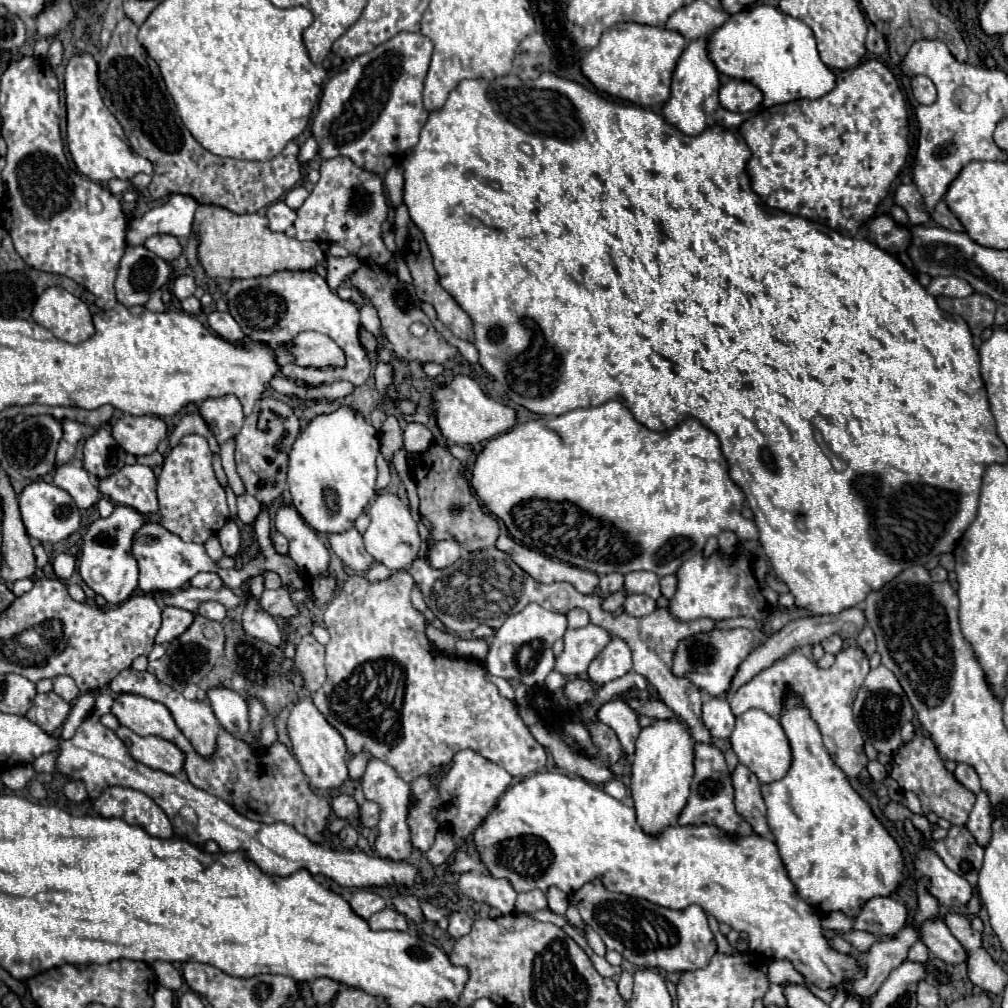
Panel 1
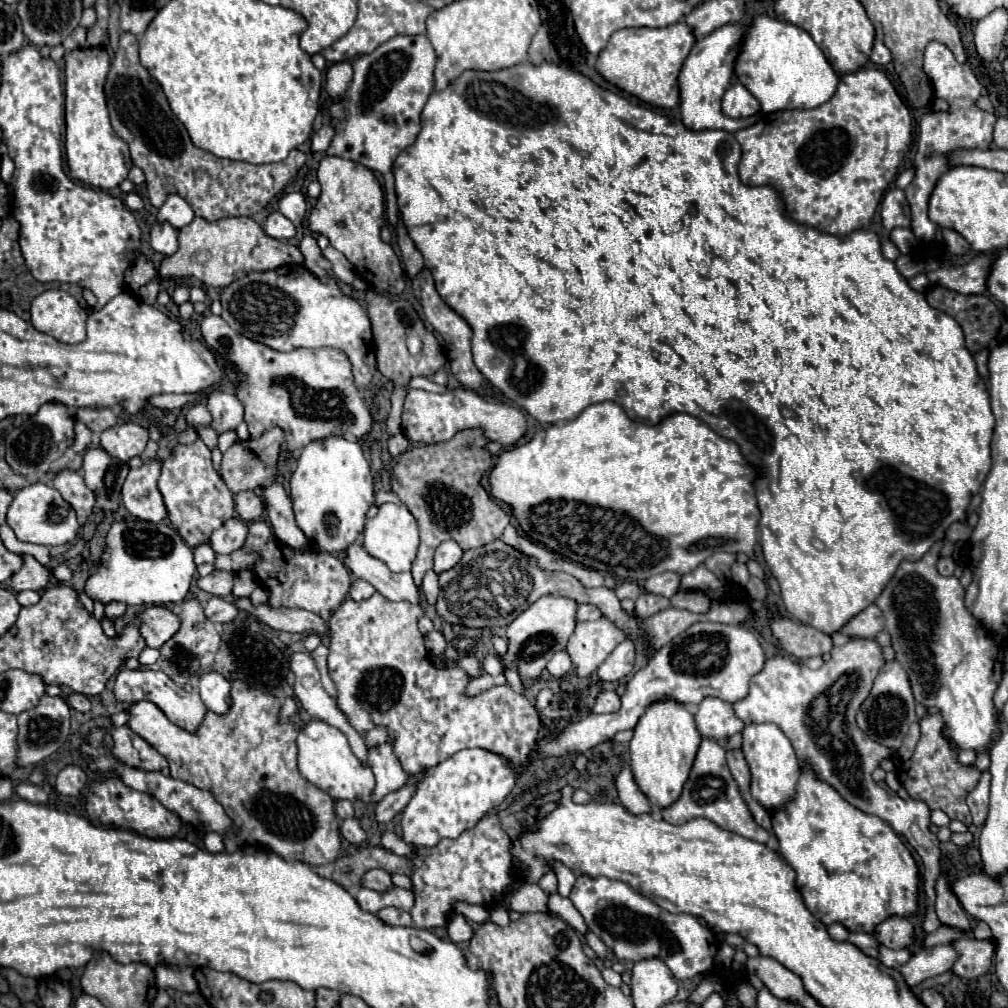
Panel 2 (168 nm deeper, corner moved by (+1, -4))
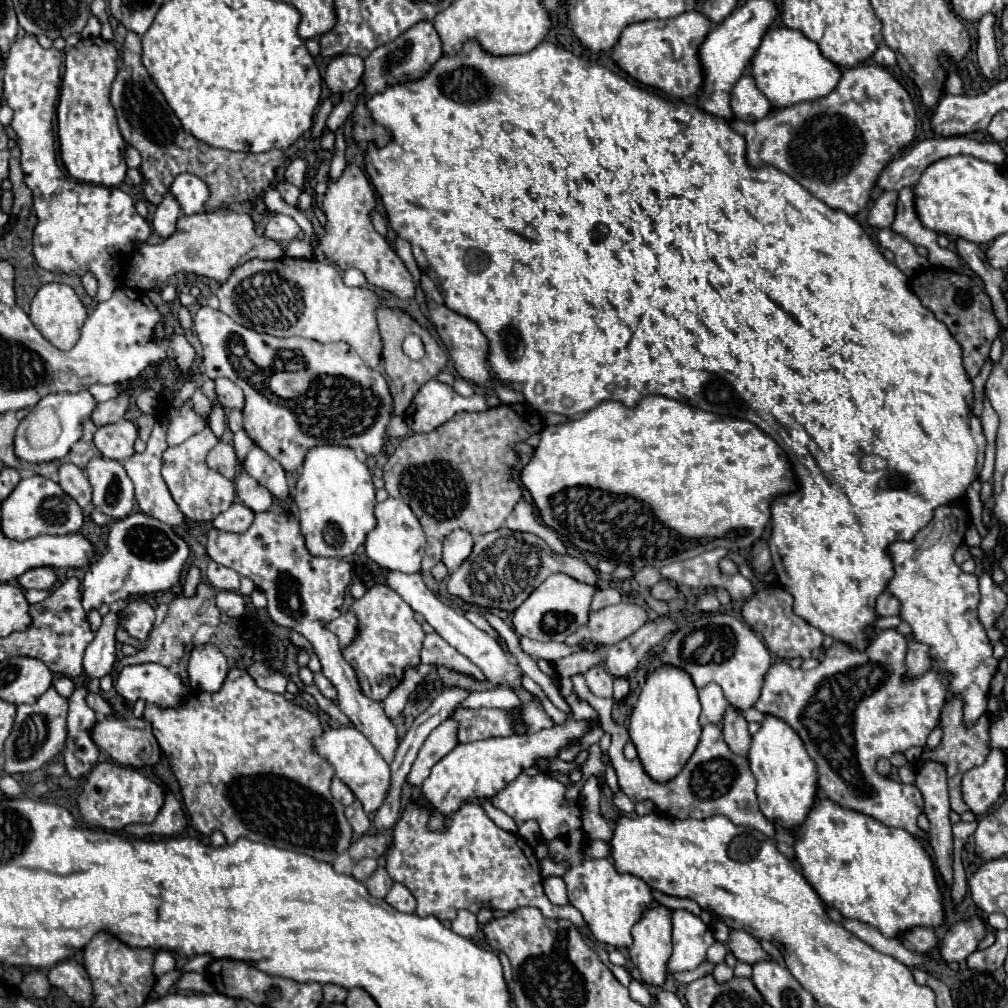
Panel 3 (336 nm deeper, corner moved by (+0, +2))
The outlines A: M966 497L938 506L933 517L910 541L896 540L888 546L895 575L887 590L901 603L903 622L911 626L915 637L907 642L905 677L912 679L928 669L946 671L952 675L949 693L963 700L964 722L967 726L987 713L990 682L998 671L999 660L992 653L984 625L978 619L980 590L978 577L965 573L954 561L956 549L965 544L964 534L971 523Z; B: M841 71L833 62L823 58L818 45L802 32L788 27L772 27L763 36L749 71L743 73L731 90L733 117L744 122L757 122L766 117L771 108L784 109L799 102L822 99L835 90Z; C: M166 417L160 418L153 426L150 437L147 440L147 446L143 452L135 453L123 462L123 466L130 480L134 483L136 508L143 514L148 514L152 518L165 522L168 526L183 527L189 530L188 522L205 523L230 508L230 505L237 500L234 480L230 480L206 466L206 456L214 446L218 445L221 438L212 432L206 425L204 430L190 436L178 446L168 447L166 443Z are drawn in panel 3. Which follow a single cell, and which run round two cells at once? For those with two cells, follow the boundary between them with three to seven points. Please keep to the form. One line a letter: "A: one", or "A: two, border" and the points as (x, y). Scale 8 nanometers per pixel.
A: two, border (914, 639), (924, 642), (929, 647), (932, 662), (931, 668)
B: two, border (749, 70), (757, 87), (768, 99), (772, 107)
C: two, border (169, 447), (161, 456), (161, 478), (167, 486), (173, 501), (188, 521)

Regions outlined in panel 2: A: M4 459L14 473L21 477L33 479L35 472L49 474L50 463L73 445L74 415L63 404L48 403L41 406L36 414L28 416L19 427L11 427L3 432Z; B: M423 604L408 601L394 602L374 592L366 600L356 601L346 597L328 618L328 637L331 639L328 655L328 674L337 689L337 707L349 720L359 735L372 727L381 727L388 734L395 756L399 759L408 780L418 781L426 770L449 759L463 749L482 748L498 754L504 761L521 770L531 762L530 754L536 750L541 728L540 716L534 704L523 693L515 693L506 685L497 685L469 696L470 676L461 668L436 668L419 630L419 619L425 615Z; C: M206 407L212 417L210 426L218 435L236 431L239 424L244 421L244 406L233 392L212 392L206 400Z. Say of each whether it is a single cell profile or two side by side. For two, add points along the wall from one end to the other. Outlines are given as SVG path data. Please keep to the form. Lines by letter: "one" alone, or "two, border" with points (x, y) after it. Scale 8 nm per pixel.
A: one
B: one
C: one

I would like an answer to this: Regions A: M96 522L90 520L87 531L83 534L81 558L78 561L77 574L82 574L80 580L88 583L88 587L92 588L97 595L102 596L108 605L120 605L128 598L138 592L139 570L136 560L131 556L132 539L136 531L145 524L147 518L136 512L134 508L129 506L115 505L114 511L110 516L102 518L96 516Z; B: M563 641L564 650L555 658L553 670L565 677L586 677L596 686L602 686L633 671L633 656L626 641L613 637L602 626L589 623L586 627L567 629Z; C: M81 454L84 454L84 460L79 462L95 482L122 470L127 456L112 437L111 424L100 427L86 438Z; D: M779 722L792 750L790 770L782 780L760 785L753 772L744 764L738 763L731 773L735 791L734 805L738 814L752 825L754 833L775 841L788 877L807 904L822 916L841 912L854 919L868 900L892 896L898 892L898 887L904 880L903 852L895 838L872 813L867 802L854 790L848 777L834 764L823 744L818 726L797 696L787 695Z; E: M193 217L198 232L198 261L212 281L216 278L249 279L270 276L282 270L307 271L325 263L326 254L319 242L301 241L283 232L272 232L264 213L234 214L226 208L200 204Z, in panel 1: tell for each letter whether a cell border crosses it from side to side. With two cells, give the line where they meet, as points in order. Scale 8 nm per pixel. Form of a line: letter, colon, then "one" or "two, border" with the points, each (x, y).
A: one
B: two, border (613, 637), (591, 660), (587, 667), (586, 676)
C: one
D: two, border (761, 785), (760, 793), (766, 809), (766, 823), (772, 837)
E: one

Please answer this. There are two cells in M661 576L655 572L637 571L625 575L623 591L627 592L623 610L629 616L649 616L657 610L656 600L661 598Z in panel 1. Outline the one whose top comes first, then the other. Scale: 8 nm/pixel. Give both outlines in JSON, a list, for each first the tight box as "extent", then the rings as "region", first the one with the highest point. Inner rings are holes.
[{"extent":[623,572,663,600],"region":[[[630,572],[625,575],[623,591],[626,591],[627,594],[648,595],[650,598],[658,600],[663,595],[661,594],[660,580],[661,576],[655,572]]]},{"extent":[622,594,657,617],"region":[[[627,594],[622,608],[629,616],[642,617],[649,616],[652,612],[656,611],[657,605],[656,600],[648,595]]]}]

